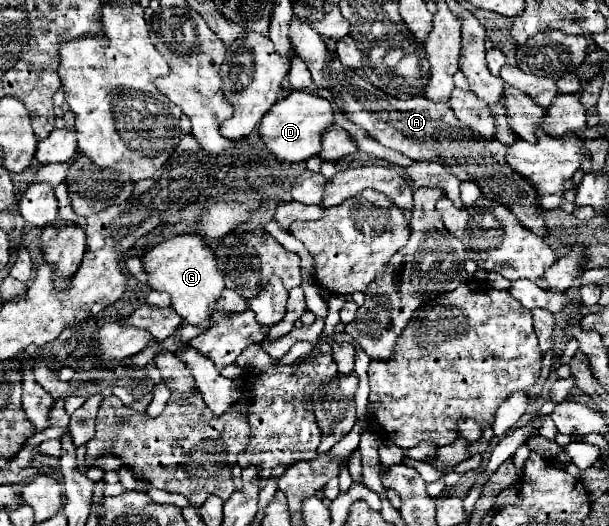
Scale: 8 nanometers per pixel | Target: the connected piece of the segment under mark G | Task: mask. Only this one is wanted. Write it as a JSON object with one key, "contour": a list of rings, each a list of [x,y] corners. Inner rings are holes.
{"contour":[[[195,234],[173,236],[157,244],[149,252],[145,252],[141,260],[149,276],[147,284],[153,290],[167,292],[171,296],[171,306],[177,310],[177,314],[183,316],[185,322],[207,330],[211,318],[211,306],[219,300],[225,282],[223,282],[223,272],[217,268],[217,258],[213,250],[205,246],[203,238]]]}

